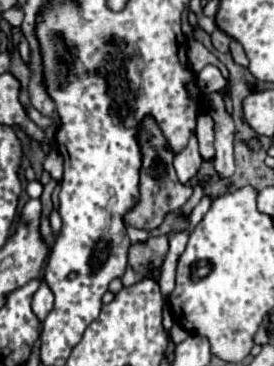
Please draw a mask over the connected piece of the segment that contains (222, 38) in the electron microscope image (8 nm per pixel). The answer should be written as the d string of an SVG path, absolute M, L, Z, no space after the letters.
M215 29L211 33L211 41L213 41L213 47L219 51L219 53L227 53L229 51L229 43L231 43L231 37L219 29Z

